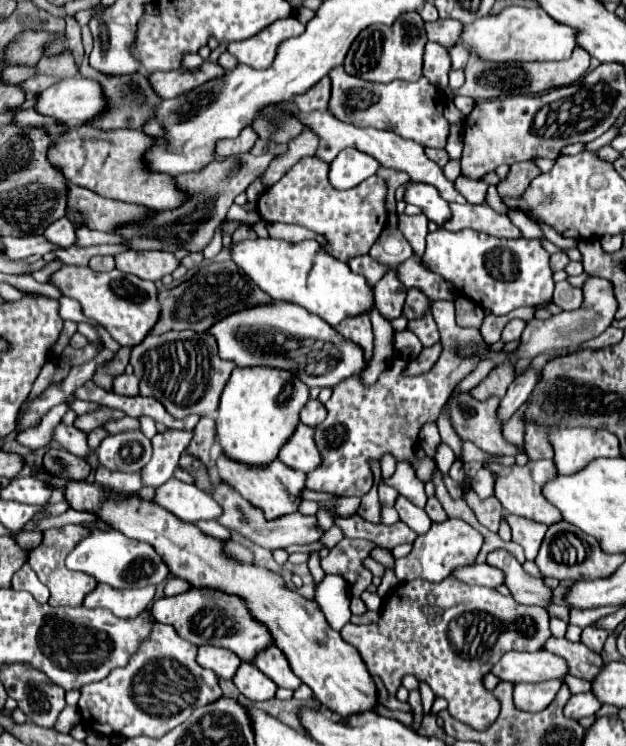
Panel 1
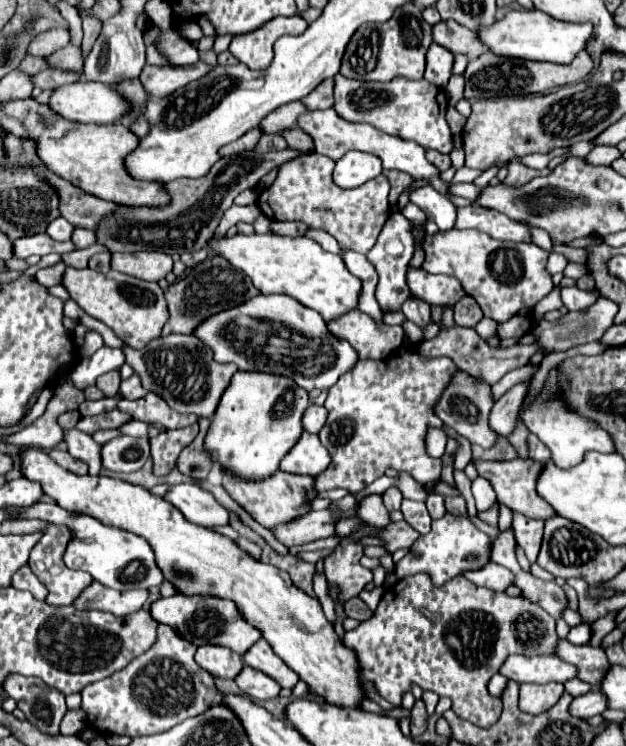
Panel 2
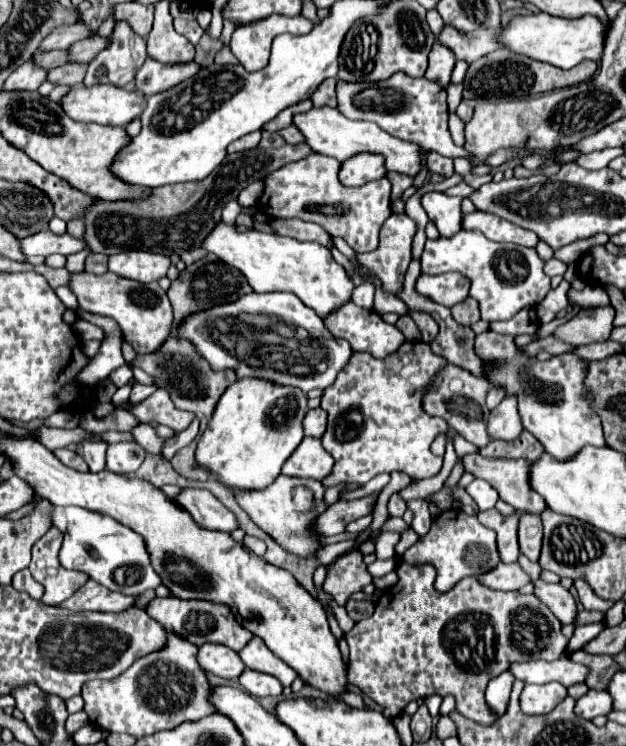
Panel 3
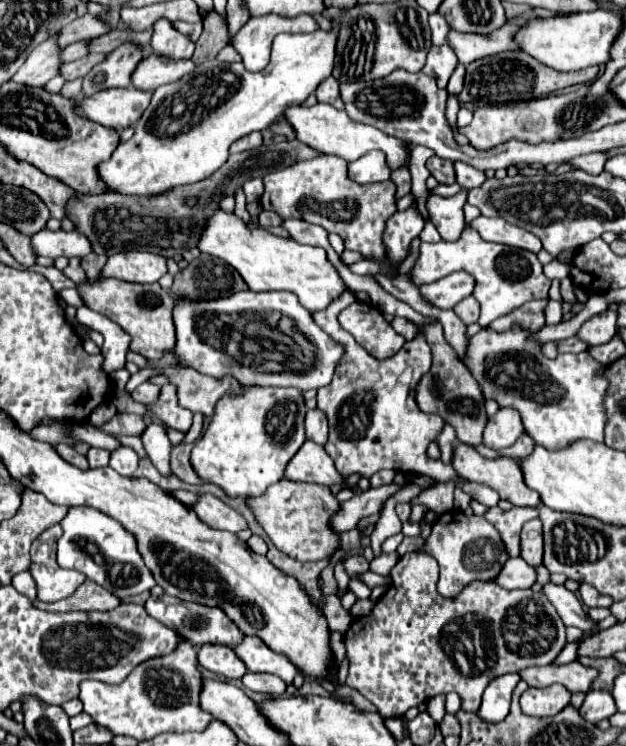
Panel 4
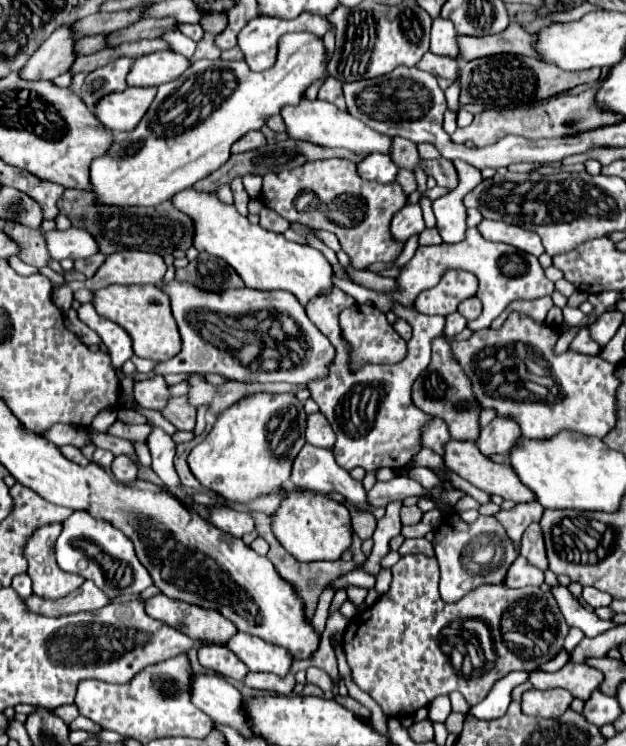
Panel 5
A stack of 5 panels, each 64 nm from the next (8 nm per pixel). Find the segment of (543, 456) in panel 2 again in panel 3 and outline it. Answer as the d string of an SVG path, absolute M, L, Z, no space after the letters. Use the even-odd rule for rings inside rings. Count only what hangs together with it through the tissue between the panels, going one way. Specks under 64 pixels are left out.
M522 432L512 442L490 440L488 446L484 446L480 450L480 454L488 456L488 458L524 458L530 462L534 462L542 452L544 452L544 448L540 446L540 442L536 442L536 438L532 438L532 434L528 434L528 432Z

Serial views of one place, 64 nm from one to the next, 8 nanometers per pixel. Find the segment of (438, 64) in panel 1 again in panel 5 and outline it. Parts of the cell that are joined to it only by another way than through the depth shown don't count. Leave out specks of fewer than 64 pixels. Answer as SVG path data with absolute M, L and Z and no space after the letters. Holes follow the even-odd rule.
M426 52L416 66L420 70L434 74L442 90L446 90L450 84L454 84L456 76L458 76L458 62L452 62L452 58L440 58L432 52Z

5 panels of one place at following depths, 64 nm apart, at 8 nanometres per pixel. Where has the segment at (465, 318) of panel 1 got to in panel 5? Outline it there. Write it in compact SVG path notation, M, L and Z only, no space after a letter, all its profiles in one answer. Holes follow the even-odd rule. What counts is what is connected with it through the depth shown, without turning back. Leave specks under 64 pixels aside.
M472 296L472 298L464 300L464 302L460 302L458 312L464 314L466 320L476 320L480 316L480 312L482 312L482 302L476 296Z

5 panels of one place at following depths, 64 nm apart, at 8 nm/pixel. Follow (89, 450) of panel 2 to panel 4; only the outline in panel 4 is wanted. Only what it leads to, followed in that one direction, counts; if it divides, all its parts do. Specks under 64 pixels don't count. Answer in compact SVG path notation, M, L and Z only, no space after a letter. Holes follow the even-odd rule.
M90 448L90 452L88 452L86 458L88 458L88 462L90 462L92 468L100 468L100 466L108 466L110 452L108 450L100 450L100 448Z

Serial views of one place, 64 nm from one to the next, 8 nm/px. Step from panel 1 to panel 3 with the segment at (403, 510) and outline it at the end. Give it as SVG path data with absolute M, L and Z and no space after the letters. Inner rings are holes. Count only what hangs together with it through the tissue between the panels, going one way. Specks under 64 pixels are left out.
M424 499L410 500L410 502L408 502L408 508L413 512L411 528L415 530L420 537L425 536L426 532L429 532L433 520L428 508L428 503Z

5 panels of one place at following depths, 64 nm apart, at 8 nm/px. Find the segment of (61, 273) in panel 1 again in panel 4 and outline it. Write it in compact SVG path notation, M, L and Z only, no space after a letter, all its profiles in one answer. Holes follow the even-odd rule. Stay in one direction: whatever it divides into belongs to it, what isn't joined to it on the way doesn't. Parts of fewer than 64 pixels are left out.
M98 280L92 284L78 286L84 304L92 310L108 316L112 322L120 324L132 338L130 350L138 352L148 360L160 360L166 352L172 352L176 346L176 332L172 322L172 298L160 288L160 284L132 284L120 280Z

